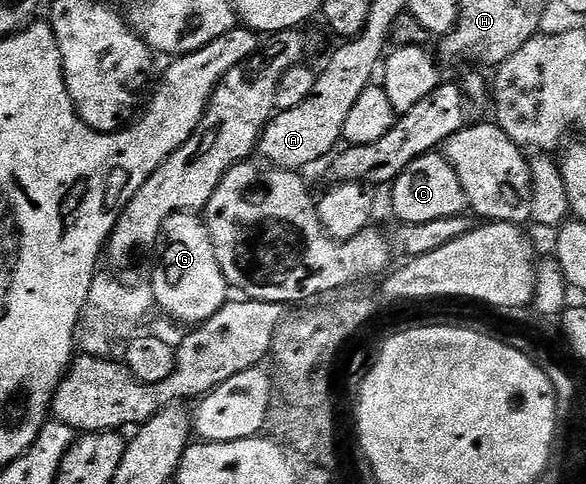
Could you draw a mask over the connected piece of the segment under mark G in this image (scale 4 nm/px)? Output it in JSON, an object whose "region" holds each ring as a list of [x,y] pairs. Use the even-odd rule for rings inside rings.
{"region":[[[198,213],[174,214],[165,220],[161,241],[158,243],[159,263],[155,275],[149,278],[155,293],[155,305],[179,322],[198,324],[209,320],[229,300],[229,287],[217,264],[213,240],[206,221]]]}

